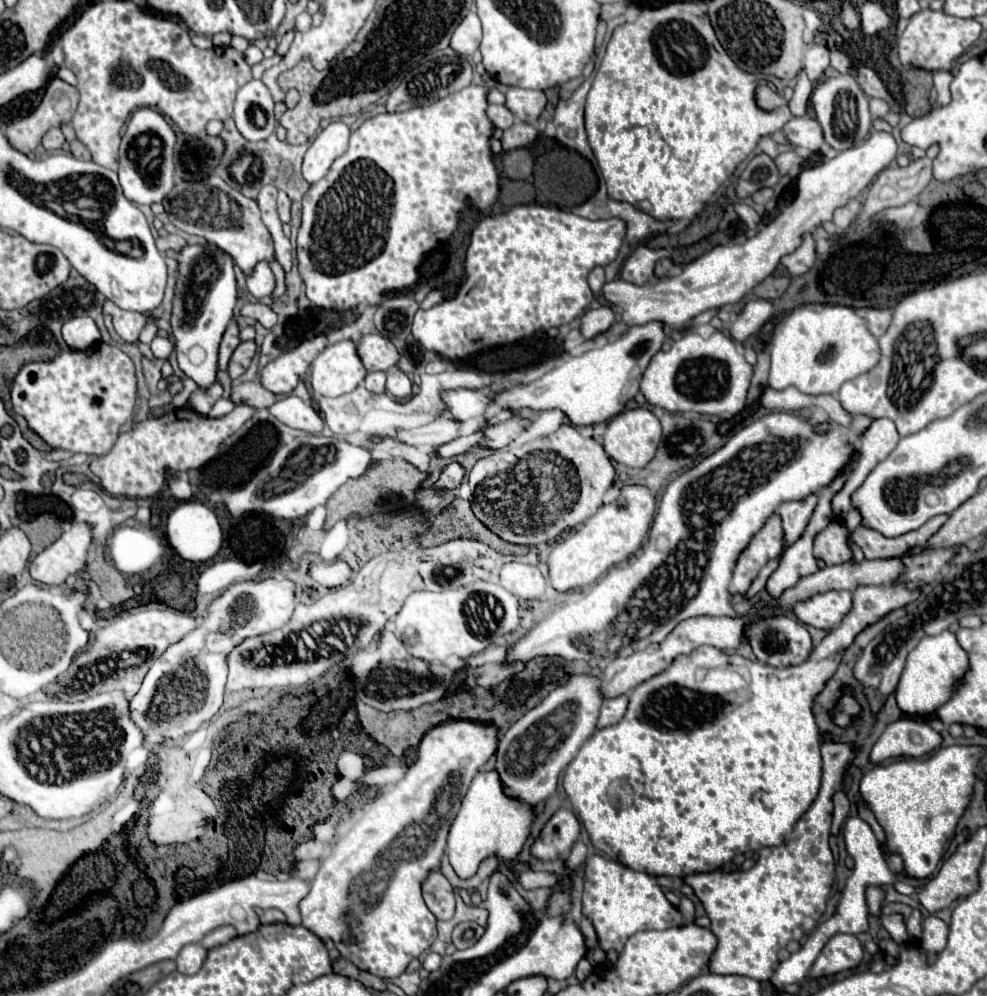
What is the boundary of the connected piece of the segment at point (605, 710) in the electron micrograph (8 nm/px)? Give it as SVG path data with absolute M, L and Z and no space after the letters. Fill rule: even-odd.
M617 696L617 698L605 698L603 706L601 706L601 716L597 722L599 726L611 726L615 722L619 722L619 718L623 718L627 708L627 696Z

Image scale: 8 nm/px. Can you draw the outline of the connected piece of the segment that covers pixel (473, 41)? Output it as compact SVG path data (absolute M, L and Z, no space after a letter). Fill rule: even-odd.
M469 12L457 26L451 38L451 48L461 56L471 56L479 48L479 42L481 42L481 22L475 12Z

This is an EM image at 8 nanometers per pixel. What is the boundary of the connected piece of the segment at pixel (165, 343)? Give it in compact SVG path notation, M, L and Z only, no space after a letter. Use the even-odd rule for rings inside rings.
M157 336L151 343L151 350L156 358L168 359L174 350L174 345L170 339Z

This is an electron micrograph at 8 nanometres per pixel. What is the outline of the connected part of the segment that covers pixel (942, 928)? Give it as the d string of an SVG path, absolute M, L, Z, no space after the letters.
M927 916L927 920L923 922L921 946L925 950L931 950L931 954L937 954L939 950L943 950L945 940L947 940L947 924L937 916Z

